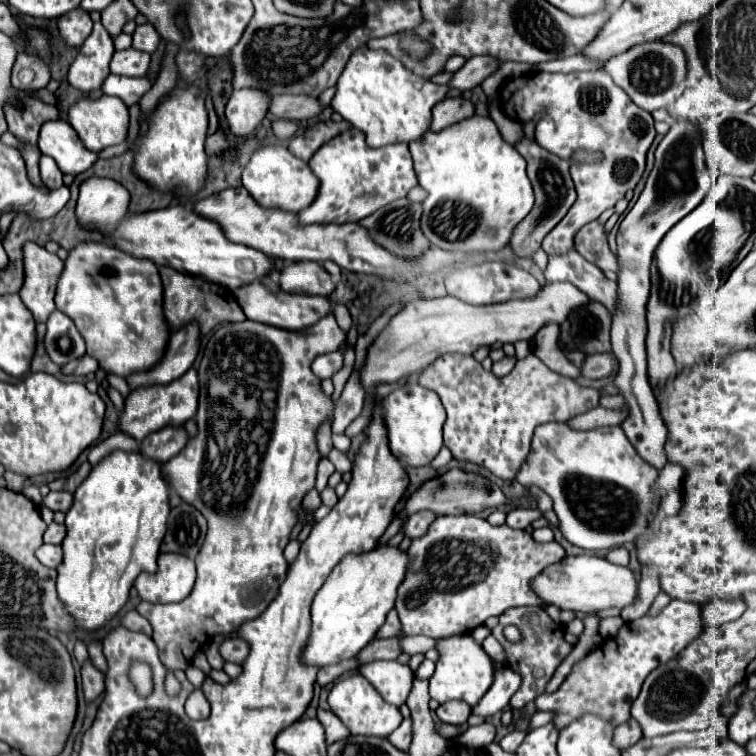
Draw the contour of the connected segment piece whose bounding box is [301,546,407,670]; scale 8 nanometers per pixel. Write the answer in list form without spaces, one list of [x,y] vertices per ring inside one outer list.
[[[379,546],[375,552],[363,552],[363,556],[347,556],[331,572],[331,580],[323,584],[311,604],[311,632],[301,650],[301,662],[321,670],[357,656],[375,638],[387,612],[393,608],[405,568],[407,552],[391,546]]]

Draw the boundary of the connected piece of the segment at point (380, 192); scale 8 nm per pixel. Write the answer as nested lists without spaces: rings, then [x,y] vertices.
[[[351,128],[325,142],[309,160],[309,168],[319,178],[319,192],[311,206],[297,212],[301,224],[359,222],[393,200],[405,198],[407,192],[417,186],[407,144],[369,148],[363,132],[357,128]]]

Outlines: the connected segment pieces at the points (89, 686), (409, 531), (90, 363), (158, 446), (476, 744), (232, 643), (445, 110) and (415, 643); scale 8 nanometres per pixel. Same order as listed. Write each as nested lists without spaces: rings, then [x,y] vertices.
[[[89,660],[83,664],[81,668],[82,685],[83,685],[83,696],[85,696],[85,702],[93,702],[103,690],[105,690],[105,676],[93,668],[89,664]]]
[[[417,512],[417,514],[407,518],[403,534],[407,538],[419,538],[419,536],[423,536],[427,532],[427,528],[429,528],[429,524],[433,520],[435,520],[435,516],[431,516],[431,512]]]
[[[85,354],[83,358],[77,358],[77,360],[71,360],[69,364],[65,364],[65,366],[61,368],[61,372],[63,372],[63,374],[75,374],[75,376],[85,376],[85,374],[97,372],[97,368],[99,368],[99,362],[97,362],[97,360],[93,358],[93,356]]]
[[[167,426],[147,436],[141,444],[141,452],[147,458],[167,462],[169,458],[173,458],[175,454],[179,454],[185,448],[187,440],[189,440],[189,434],[183,426]]]
[[[483,722],[479,726],[467,728],[463,734],[459,734],[457,744],[463,744],[465,748],[485,748],[495,736],[495,726],[489,722]]]
[[[227,638],[219,646],[219,654],[227,662],[241,664],[243,662],[243,656],[247,656],[247,644],[243,644],[243,640],[239,640],[239,638]]]
[[[445,98],[433,108],[433,120],[431,120],[431,130],[443,130],[451,124],[457,124],[473,114],[473,104],[463,98]]]
[[[407,636],[403,638],[403,652],[407,654],[417,654],[417,652],[427,652],[431,648],[437,646],[435,638],[427,638],[427,636]]]

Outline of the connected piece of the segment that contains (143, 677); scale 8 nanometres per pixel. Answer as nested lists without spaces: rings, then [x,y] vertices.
[[[135,664],[135,668],[131,668],[131,680],[141,696],[151,692],[151,668],[147,668],[147,664]]]

